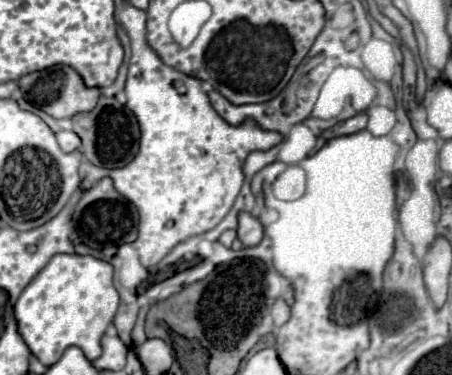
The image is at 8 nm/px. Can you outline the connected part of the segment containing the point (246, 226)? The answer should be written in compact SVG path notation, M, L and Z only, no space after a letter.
M238 213L238 239L246 245L252 247L256 243L260 243L262 239L262 225L260 221L250 215L250 213Z

